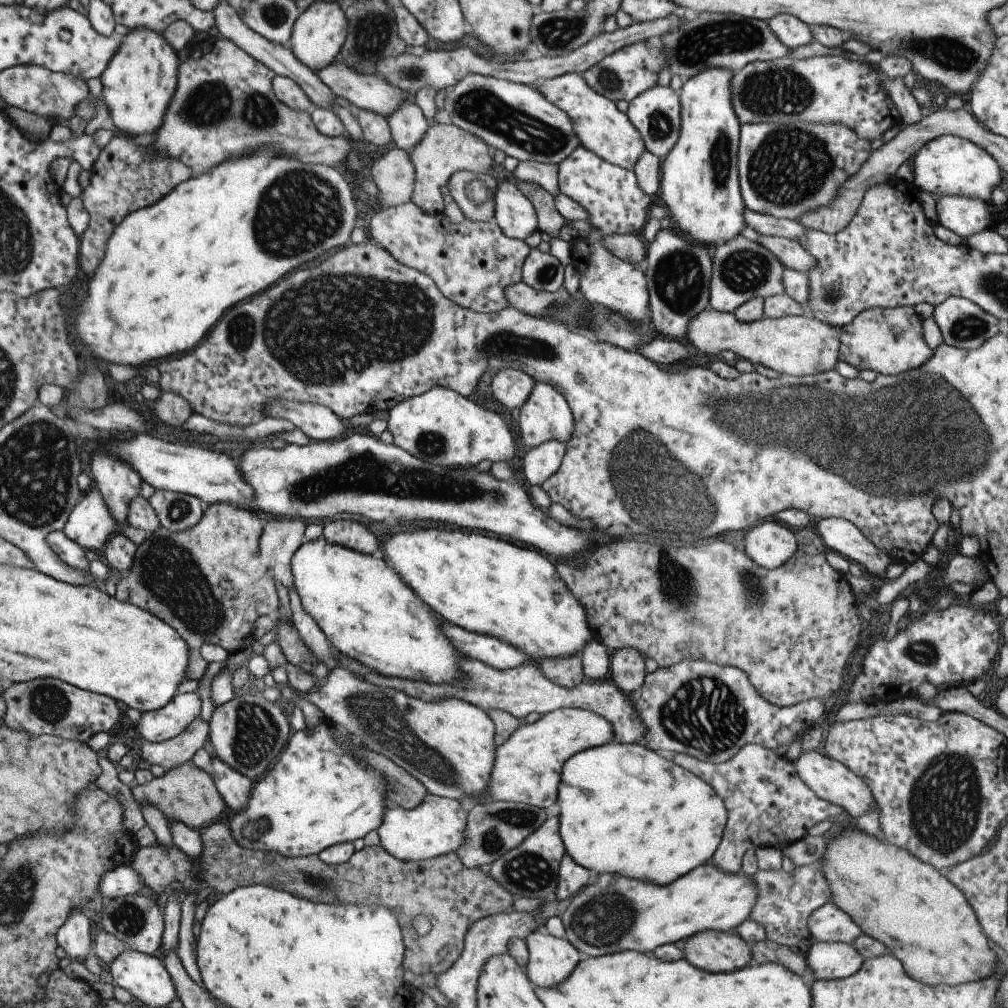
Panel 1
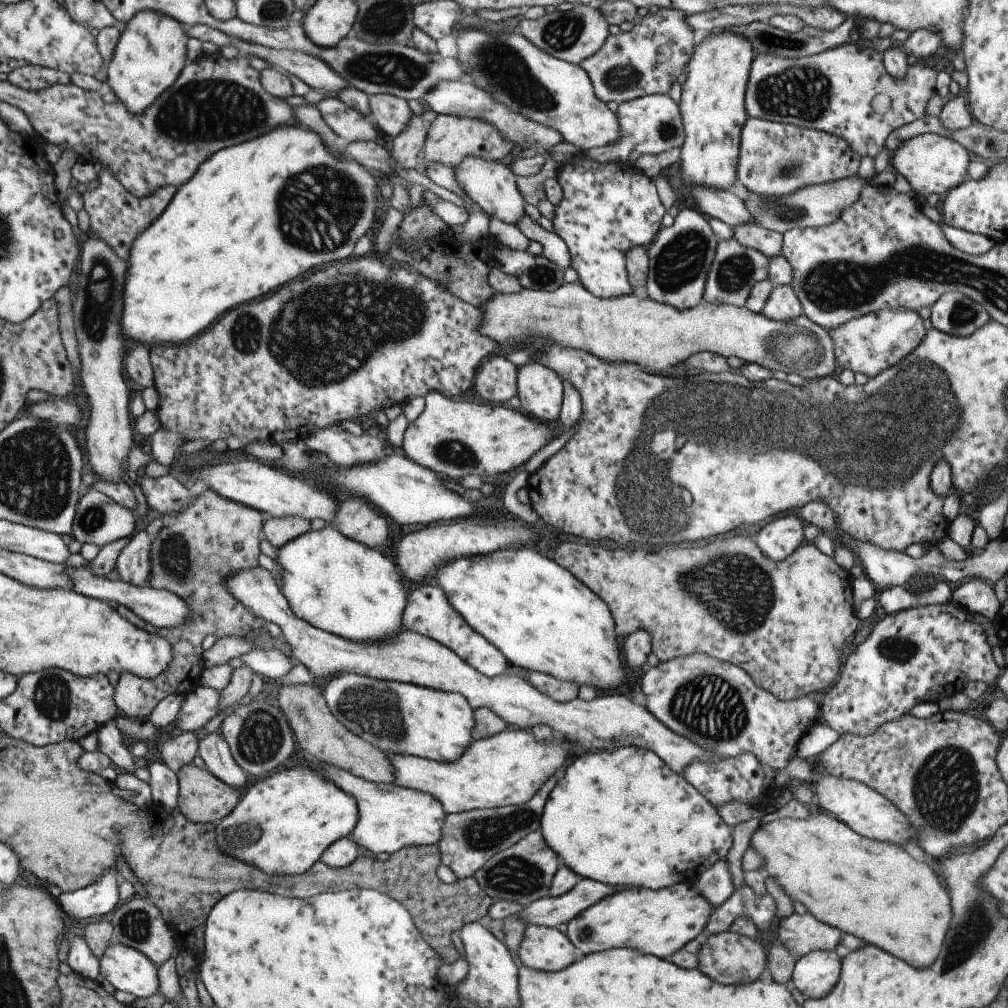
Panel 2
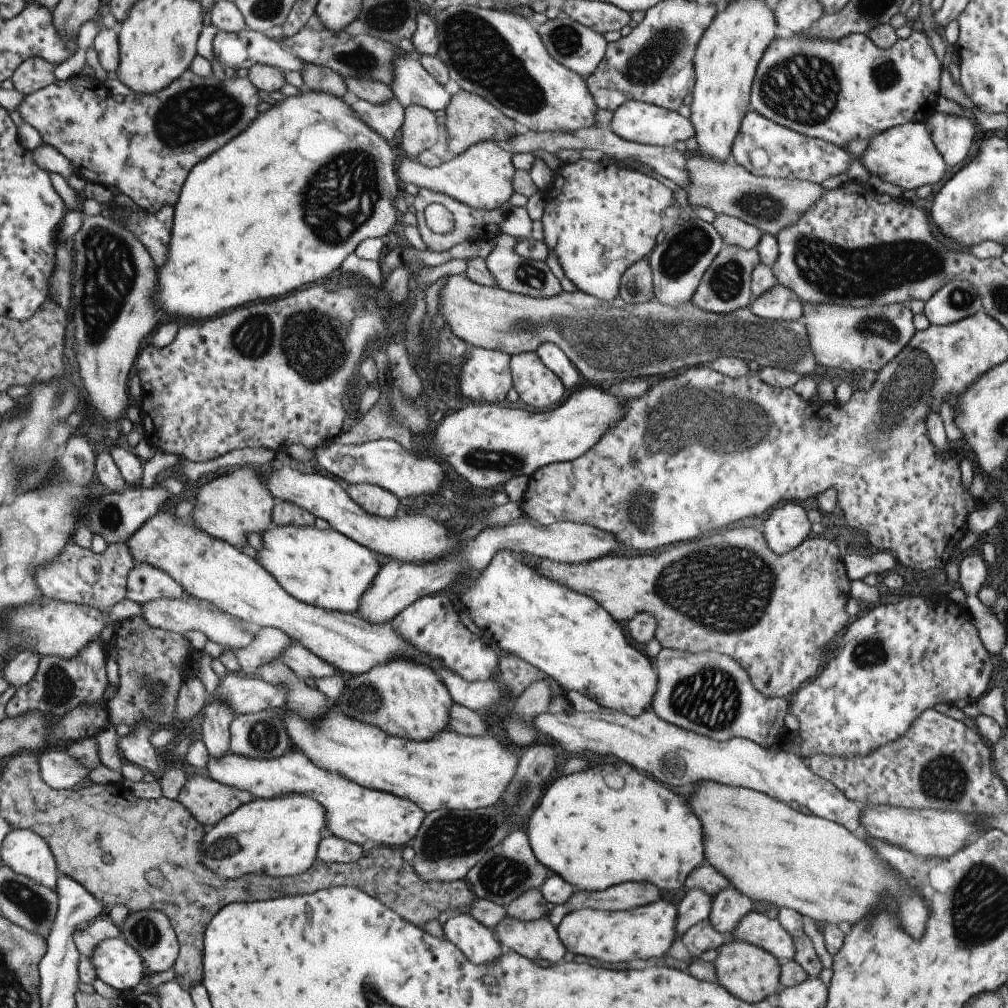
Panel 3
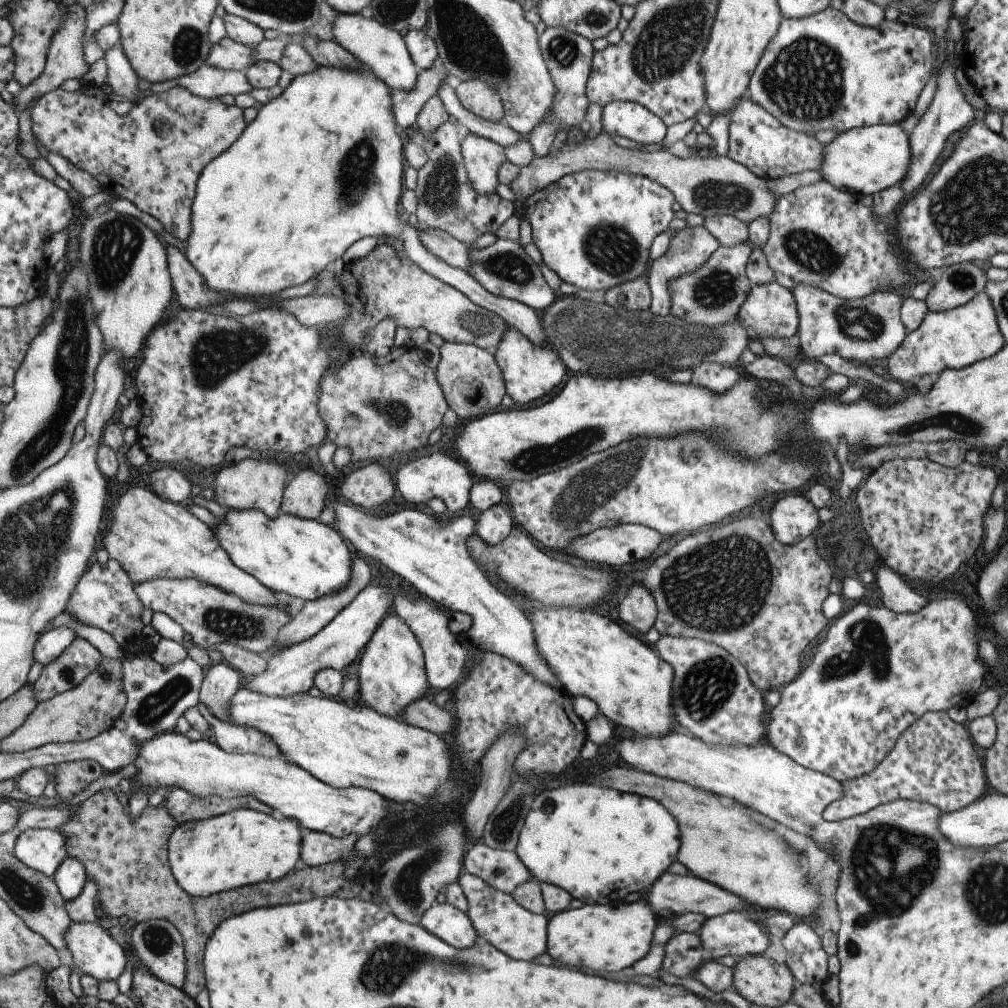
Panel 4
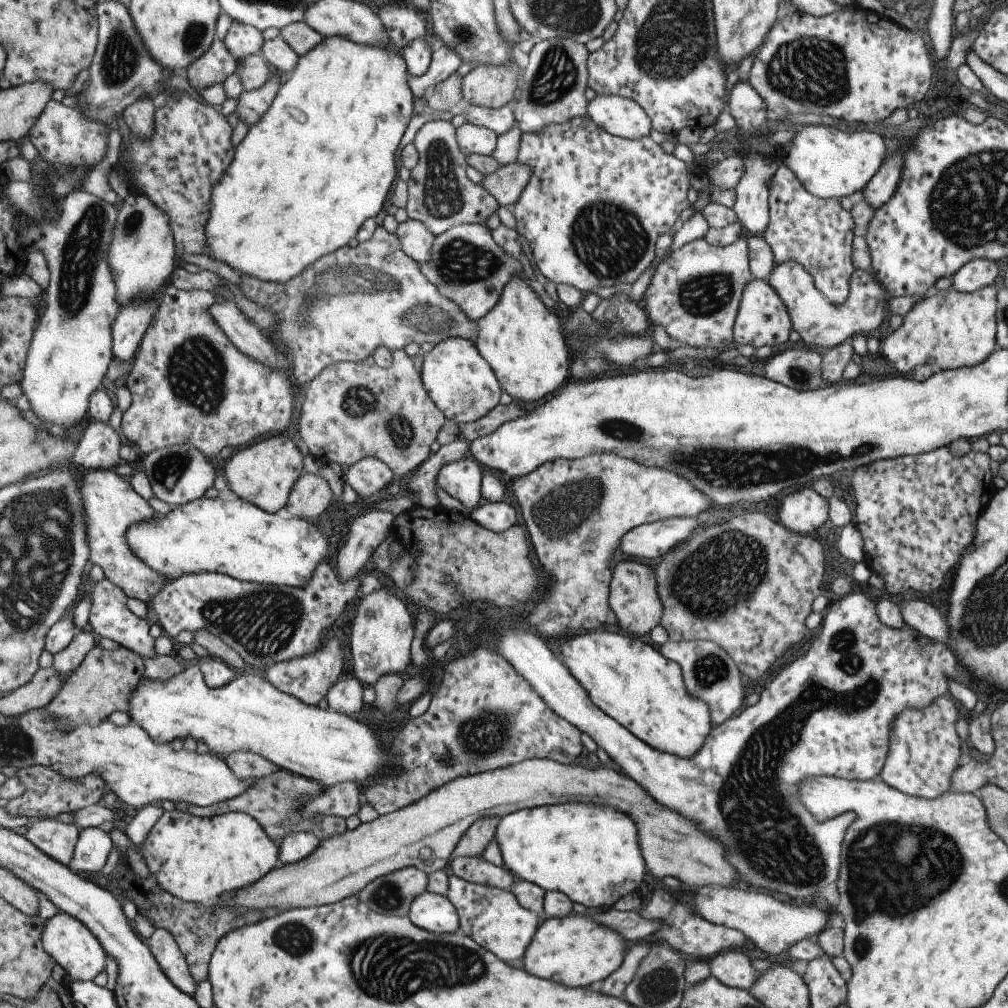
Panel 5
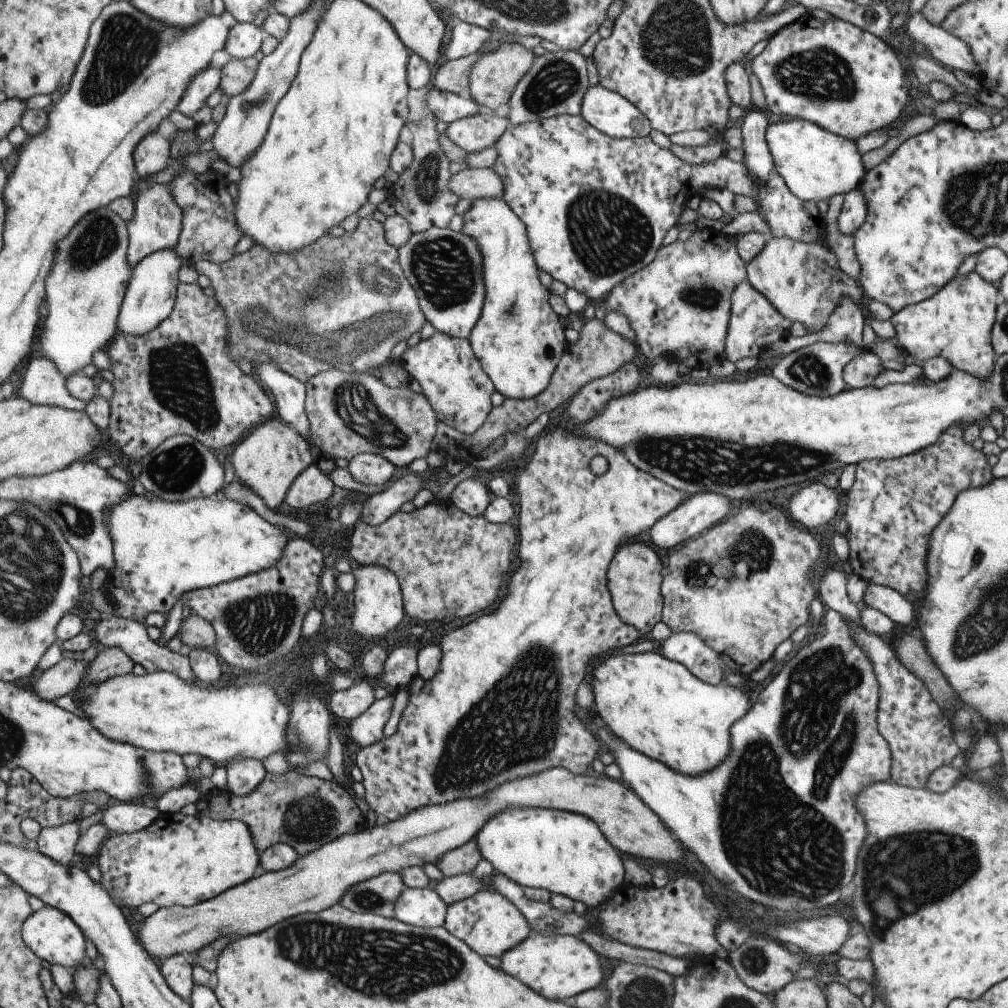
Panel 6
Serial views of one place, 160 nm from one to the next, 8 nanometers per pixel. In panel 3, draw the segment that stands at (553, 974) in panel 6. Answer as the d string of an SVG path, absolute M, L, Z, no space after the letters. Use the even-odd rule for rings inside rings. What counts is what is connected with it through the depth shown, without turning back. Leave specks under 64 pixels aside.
M667 895L646 907L630 911L575 910L562 918L556 932L567 952L581 954L603 964L621 964L629 960L649 960L666 954L674 937L675 917L676 906Z

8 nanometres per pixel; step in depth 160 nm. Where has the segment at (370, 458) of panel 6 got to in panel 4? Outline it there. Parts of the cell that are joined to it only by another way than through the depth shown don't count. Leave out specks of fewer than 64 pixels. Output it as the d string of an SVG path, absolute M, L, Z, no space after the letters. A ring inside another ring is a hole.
M375 461L345 475L339 492L355 507L369 509L389 500L395 487L388 468Z

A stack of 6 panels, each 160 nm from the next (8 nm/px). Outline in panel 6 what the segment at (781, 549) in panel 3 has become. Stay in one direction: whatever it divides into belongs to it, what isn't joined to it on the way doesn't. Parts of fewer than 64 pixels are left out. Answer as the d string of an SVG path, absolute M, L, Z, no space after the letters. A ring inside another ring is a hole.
M811 482L803 485L789 500L789 514L796 524L805 529L815 528L829 522L840 512L839 502L844 492L840 488L827 488L823 484Z

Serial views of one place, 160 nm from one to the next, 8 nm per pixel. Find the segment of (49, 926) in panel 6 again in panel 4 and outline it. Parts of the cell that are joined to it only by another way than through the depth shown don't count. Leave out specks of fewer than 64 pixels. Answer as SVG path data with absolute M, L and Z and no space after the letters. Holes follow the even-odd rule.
M71 921L64 932L65 947L72 956L72 966L83 975L101 980L116 980L123 972L125 956L121 944L93 923Z

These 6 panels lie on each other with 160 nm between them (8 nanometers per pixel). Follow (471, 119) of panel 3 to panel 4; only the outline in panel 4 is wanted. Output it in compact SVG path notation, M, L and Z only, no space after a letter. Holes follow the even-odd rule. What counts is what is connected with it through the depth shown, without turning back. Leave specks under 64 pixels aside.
M481 79L461 81L454 93L461 106L476 117L497 122L502 117L502 102L494 88Z

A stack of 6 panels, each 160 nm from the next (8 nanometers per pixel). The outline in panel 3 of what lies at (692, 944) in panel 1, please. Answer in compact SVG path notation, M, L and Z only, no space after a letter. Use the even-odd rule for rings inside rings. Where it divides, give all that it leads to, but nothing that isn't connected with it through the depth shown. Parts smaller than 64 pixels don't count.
M725 941L712 963L717 984L723 986L731 996L741 998L746 1003L758 1003L775 998L780 985L780 965L772 954L765 952L762 948L743 941Z

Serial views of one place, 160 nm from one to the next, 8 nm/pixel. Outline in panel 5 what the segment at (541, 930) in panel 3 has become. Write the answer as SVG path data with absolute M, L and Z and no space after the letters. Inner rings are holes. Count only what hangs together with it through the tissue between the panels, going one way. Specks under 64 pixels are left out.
M446 869L446 897L458 914L457 932L468 936L481 948L503 962L521 958L526 944L538 927L538 916L523 908L510 892L490 886L476 885L458 879Z

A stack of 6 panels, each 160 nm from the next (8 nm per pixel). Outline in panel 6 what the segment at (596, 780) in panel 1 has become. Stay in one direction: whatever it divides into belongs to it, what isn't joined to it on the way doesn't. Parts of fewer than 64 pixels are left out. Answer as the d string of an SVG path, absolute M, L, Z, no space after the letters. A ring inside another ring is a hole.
M541 807L503 809L474 832L473 840L495 873L521 887L545 889L572 901L579 900L586 907L597 906L624 882L624 866L618 852L592 820L569 811Z

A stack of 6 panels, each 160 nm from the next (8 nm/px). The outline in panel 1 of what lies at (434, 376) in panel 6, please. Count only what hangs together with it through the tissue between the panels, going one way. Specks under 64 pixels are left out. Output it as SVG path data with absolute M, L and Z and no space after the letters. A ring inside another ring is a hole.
M502 368L498 370L490 380L487 387L491 396L503 406L503 408L521 408L528 399L534 380L522 370L514 368Z

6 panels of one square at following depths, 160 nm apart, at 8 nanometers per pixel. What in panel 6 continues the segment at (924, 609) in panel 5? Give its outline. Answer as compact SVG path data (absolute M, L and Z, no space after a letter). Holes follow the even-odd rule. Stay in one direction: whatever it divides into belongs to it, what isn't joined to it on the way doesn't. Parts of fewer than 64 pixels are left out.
M867 583L862 594L862 605L887 615L887 618L899 624L899 627L913 620L911 604L891 588L875 583Z

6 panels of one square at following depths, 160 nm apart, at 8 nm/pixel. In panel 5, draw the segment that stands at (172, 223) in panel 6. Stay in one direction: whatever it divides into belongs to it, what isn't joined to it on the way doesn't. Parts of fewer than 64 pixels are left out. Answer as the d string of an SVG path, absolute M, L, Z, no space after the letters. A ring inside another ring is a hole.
M127 195L116 211L107 260L119 307L141 291L152 293L161 290L169 283L169 276L175 266L169 215L157 208L145 195Z

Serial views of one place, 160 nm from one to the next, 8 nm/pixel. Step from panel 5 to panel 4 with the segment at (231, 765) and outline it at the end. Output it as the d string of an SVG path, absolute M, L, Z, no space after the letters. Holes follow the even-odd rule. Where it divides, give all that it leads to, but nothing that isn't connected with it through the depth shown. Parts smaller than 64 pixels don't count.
M198 702L196 707L210 726L210 739L226 753L257 755L270 759L279 756L277 745L262 732L251 727L239 727L224 723L213 717L201 702Z

